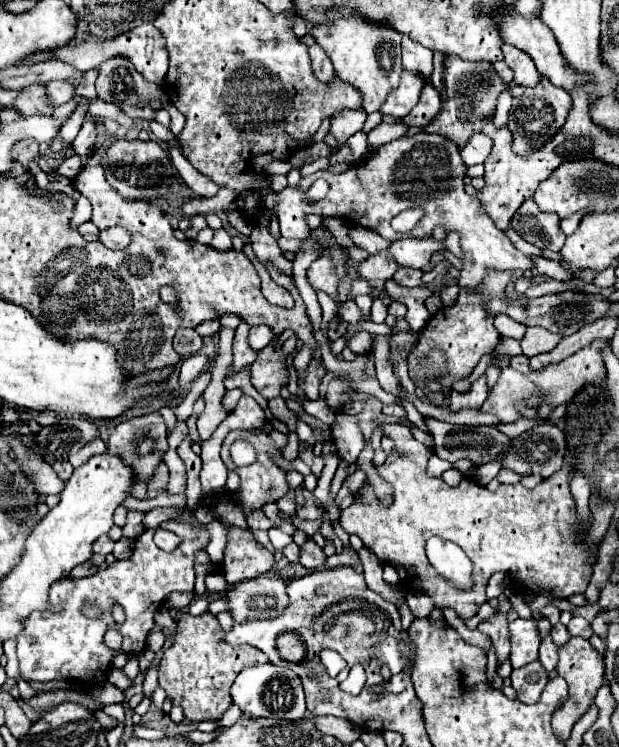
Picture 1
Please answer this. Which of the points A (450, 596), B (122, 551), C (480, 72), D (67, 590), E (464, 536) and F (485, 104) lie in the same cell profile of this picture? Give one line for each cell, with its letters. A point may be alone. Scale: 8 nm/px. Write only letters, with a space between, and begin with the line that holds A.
A E
B
C F
D

